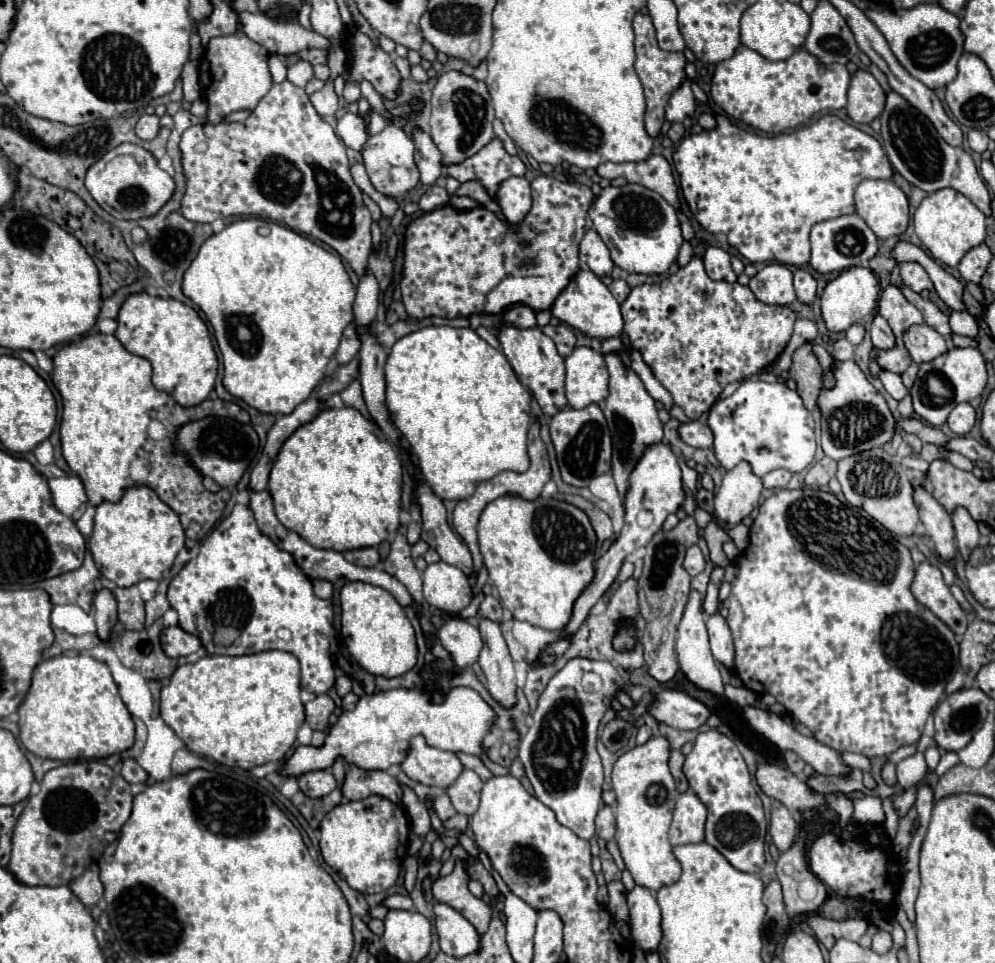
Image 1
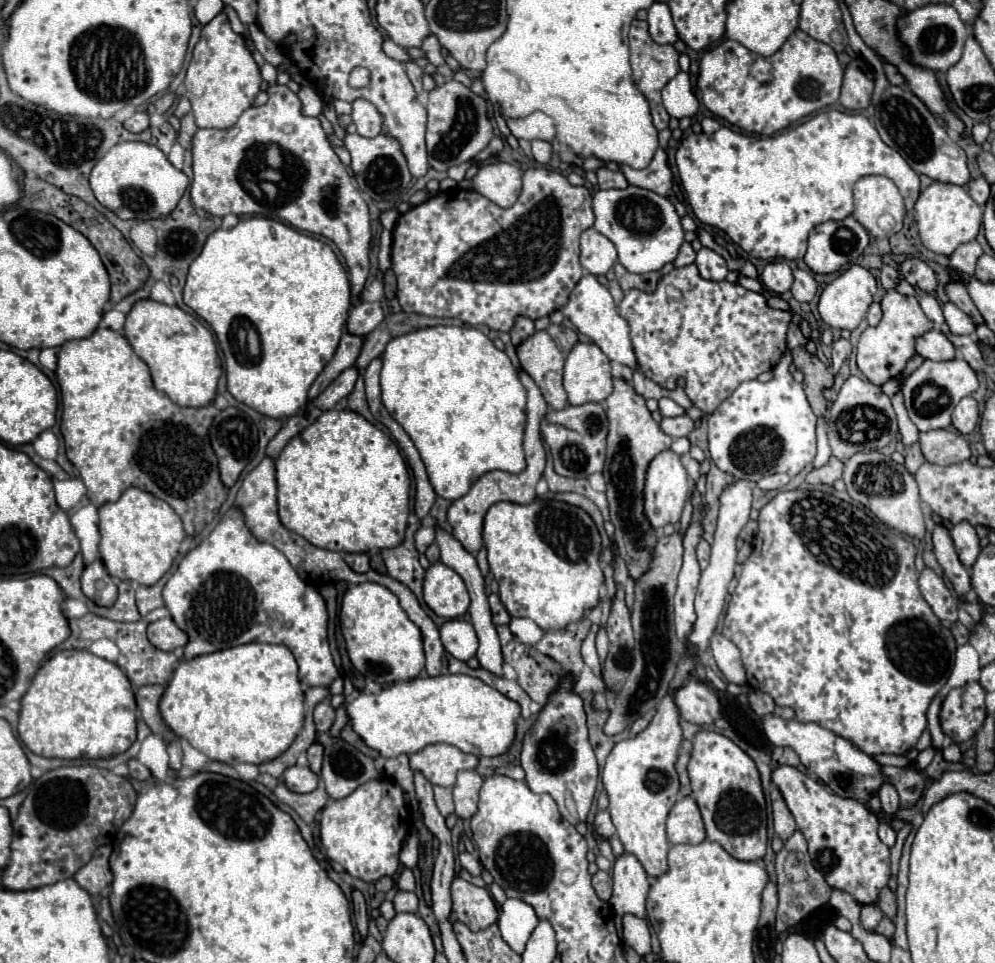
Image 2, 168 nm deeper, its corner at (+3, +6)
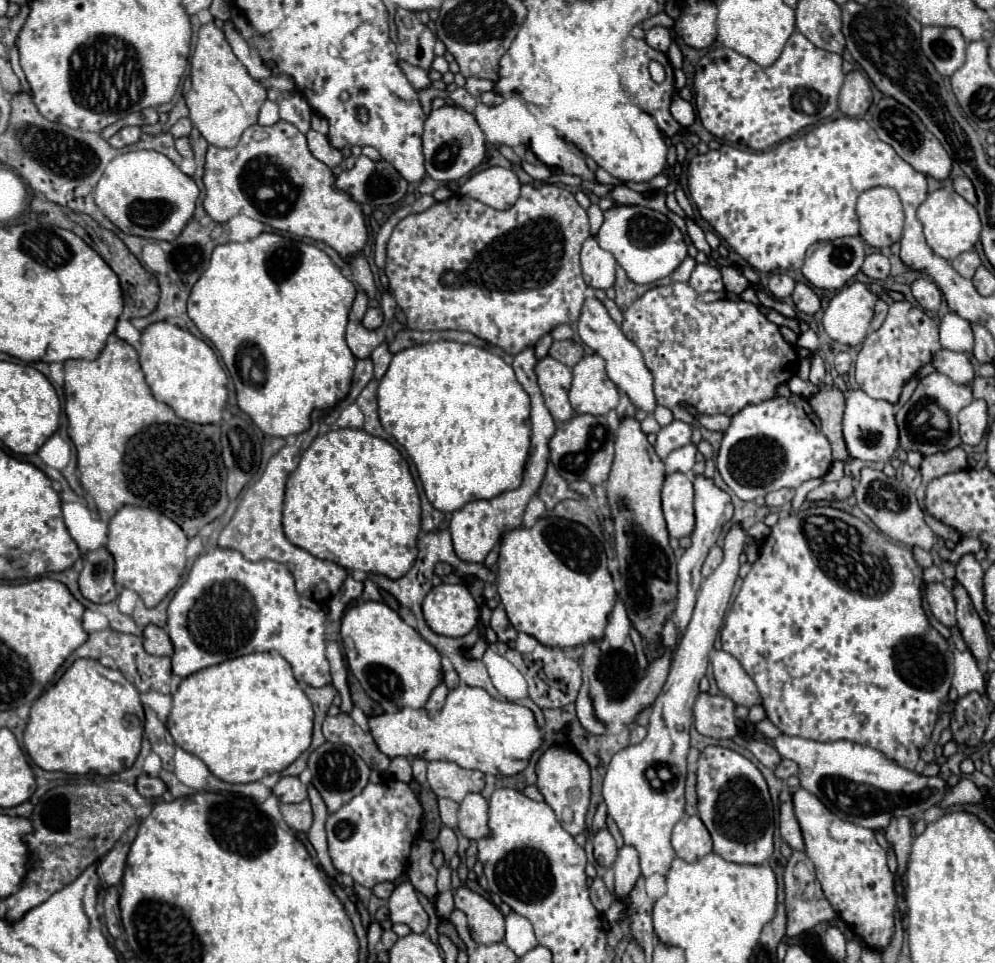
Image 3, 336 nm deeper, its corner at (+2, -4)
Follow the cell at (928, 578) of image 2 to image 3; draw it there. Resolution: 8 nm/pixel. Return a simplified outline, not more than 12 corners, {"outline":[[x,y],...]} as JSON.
{"outline":[[927,584],[931,614],[955,626],[955,600],[943,584]]}

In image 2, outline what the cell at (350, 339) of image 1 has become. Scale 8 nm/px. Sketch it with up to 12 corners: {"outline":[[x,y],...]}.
{"outline":[[380,302],[356,304],[346,330],[370,334],[384,318]]}

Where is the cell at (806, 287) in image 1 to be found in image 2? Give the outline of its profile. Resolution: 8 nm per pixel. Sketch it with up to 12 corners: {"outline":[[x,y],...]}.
{"outline":[[794,270],[792,294],[810,302],[818,290],[811,271]]}

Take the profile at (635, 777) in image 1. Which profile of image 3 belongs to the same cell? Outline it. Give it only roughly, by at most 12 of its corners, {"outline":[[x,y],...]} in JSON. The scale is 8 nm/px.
{"outline":[[745,530],[701,584],[645,740],[603,798],[643,876],[667,874],[685,814],[689,730]]}

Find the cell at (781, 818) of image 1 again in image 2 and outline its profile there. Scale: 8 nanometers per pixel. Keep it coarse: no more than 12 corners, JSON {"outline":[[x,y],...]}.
{"outline":[[772,788],[774,830],[788,840],[796,822],[778,792]]}

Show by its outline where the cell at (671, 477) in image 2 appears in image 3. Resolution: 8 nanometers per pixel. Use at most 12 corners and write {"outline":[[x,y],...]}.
{"outline":[[687,474],[663,482],[663,514],[675,538],[695,528],[693,482]]}

